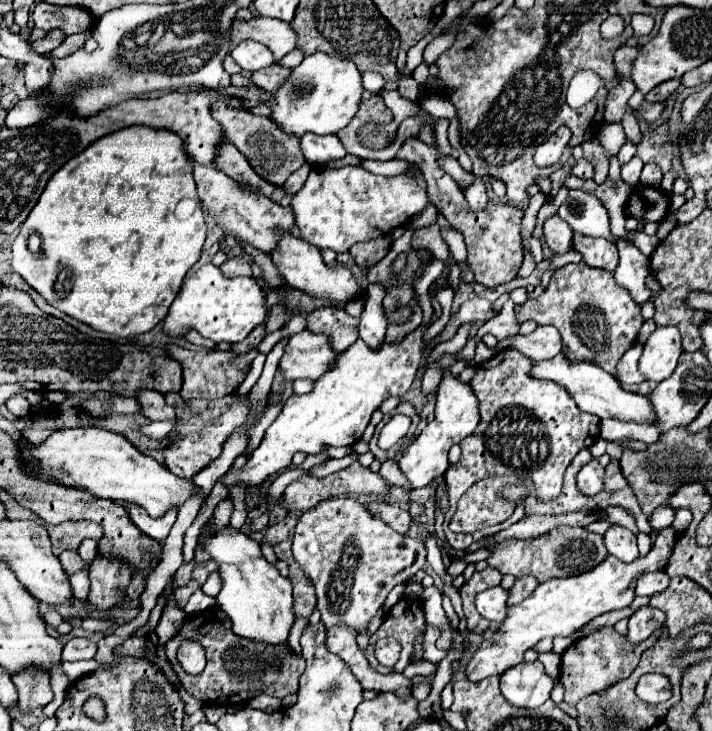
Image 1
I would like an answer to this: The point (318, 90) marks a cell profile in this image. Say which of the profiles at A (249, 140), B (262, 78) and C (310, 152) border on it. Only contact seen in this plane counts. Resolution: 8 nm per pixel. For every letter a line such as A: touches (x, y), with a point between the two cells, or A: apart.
A: touches (281, 129)
B: touches (279, 85)
C: touches (317, 134)

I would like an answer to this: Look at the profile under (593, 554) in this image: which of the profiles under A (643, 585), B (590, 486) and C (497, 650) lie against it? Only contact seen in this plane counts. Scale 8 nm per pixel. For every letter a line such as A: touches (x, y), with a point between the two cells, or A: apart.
A: apart
B: apart
C: touches (576, 574)

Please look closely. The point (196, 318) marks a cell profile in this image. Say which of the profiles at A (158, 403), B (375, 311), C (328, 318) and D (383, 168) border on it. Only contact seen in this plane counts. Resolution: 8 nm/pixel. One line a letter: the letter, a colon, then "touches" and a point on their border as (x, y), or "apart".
A: apart
B: apart
C: apart
D: apart

